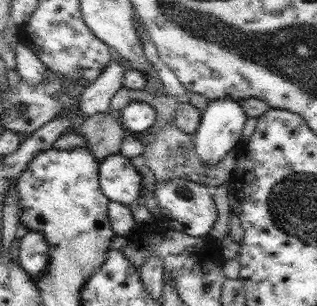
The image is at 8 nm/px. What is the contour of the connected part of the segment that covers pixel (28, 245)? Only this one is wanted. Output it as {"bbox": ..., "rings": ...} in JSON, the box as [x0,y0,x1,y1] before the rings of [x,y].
{"bbox":[18,230,49,279],"rings":[[[29,230],[19,239],[18,260],[31,277],[41,279],[43,269],[49,265],[49,244],[45,234],[37,230]]]}

